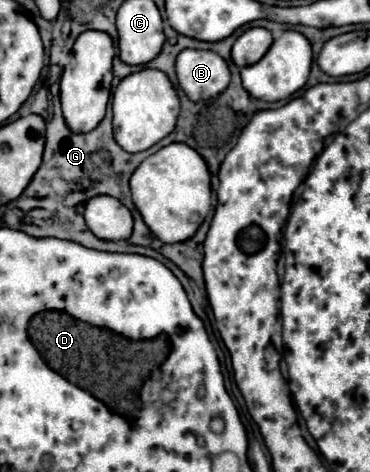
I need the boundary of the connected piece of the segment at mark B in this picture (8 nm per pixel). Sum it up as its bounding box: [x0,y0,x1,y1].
[177,50,229,100]

